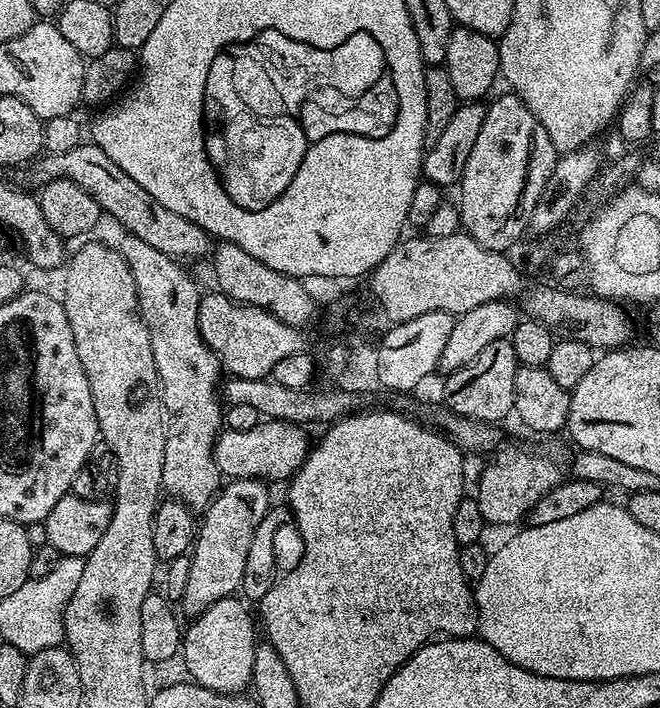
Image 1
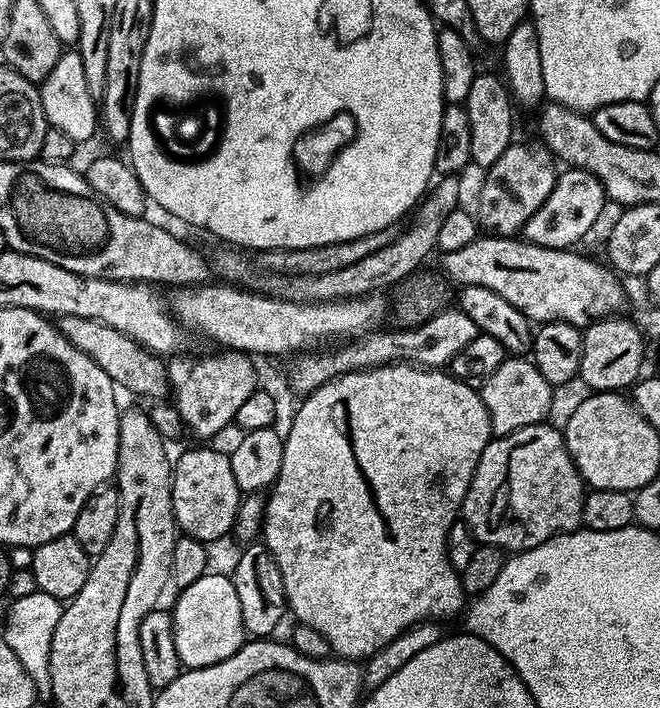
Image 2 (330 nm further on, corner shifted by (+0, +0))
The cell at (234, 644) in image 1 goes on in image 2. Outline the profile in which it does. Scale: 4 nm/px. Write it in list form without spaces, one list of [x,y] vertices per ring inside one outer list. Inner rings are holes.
[[[214,570],[198,578],[196,582],[179,589],[176,605],[170,608],[174,626],[174,646],[178,646],[178,658],[185,669],[214,666],[233,656],[246,643],[246,633],[242,622],[242,606],[238,603],[238,590],[231,575],[219,576]]]

